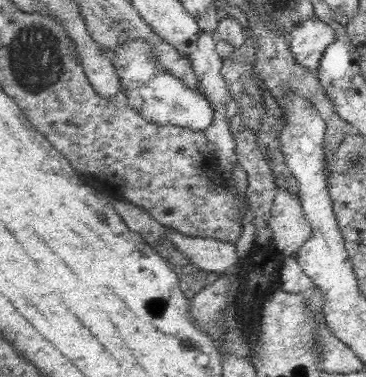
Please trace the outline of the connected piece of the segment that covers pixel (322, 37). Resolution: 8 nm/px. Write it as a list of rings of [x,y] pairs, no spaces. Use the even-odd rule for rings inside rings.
[[[314,17],[297,25],[289,40],[292,55],[298,65],[316,72],[320,67],[319,63],[324,51],[335,40],[334,30],[318,17]]]

